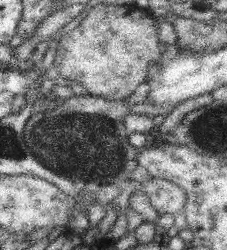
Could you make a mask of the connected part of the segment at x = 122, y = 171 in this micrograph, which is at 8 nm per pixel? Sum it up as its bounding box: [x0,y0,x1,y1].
[23,95,138,185]

